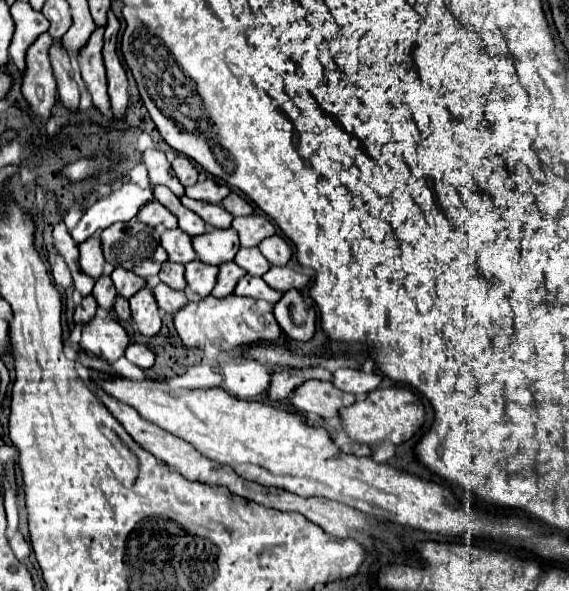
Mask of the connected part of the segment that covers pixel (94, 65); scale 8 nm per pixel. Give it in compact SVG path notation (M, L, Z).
M97 28L87 44L83 46L83 52L79 52L77 60L81 66L81 76L91 92L93 104L105 114L105 118L111 118L111 104L109 104L109 96L107 96L107 76L105 76L105 66L103 66L103 56L101 56L101 48L103 48L103 28Z

